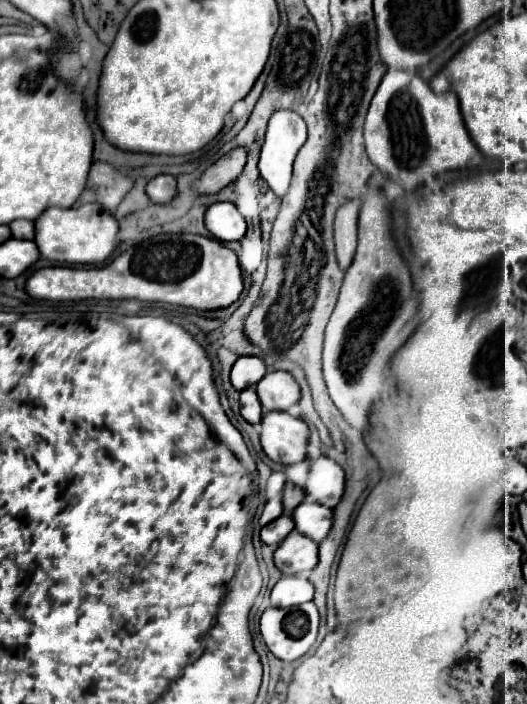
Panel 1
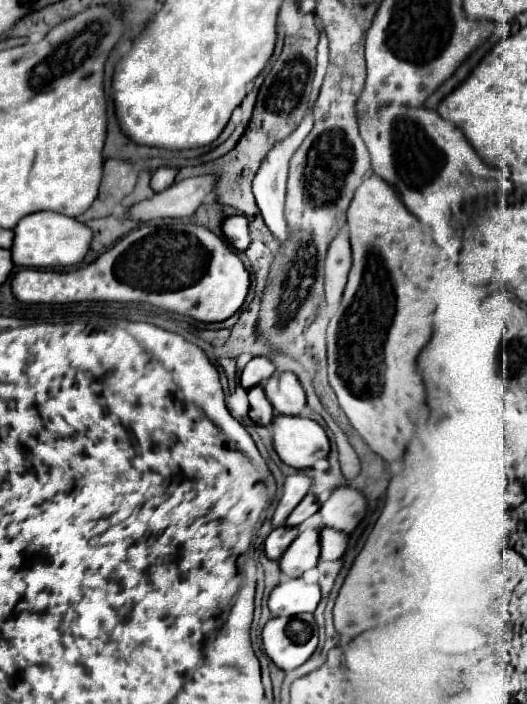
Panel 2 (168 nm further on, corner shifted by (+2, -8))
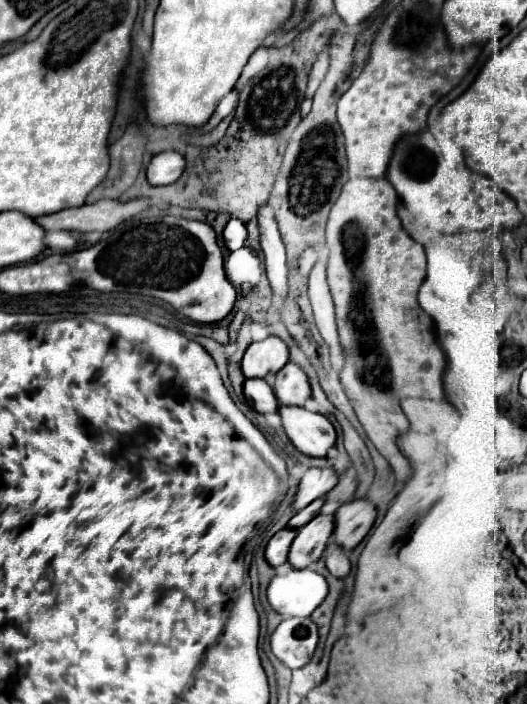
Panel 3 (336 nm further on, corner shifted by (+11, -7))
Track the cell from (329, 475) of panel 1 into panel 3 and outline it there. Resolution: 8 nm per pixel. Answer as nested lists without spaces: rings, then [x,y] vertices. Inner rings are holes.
[[[352,499],[334,511],[332,539],[346,551],[352,551],[370,531],[376,509],[368,499]]]

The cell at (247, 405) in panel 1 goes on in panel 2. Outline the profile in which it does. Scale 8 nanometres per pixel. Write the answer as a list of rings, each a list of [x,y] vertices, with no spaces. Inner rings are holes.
[[[253,386],[253,390],[249,390],[249,418],[261,426],[269,426],[275,418],[273,414],[273,406],[271,402],[265,398],[265,390],[263,386]]]

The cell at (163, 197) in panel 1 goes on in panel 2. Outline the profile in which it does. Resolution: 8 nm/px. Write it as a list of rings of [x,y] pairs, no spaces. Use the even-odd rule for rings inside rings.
[[[161,166],[161,168],[157,168],[153,178],[151,178],[151,188],[155,192],[169,188],[175,182],[177,172],[179,172],[179,168],[175,168],[175,166]]]

